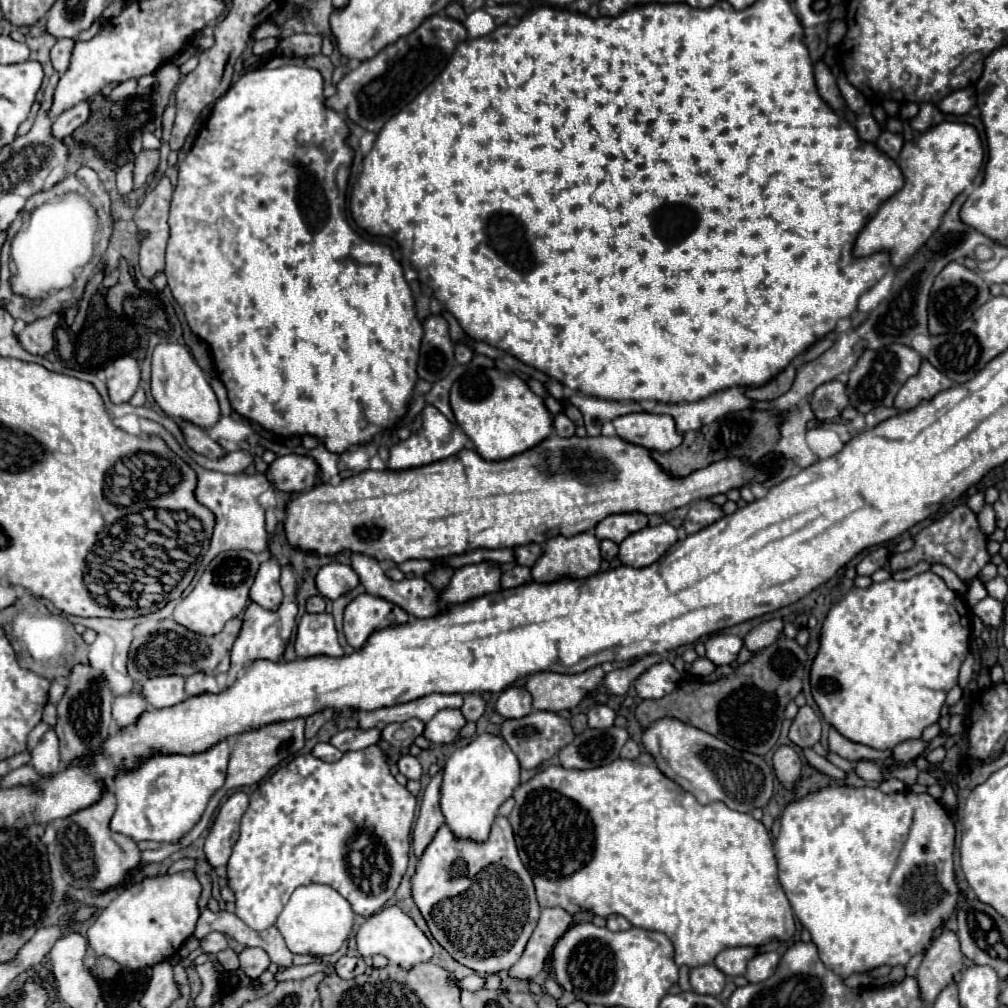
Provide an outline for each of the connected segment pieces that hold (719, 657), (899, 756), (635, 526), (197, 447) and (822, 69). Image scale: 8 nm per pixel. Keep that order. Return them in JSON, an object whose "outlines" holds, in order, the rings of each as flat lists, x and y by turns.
{"outlines":[[[717,635,705,643,707,659,715,665,731,665,737,659,737,653,741,647,743,647,743,641,735,635]],[[913,739,913,741,903,741,901,745,897,745,893,749,893,759,895,761,911,761,915,757,919,757,919,753,927,747,925,741,921,739]],[[623,513,623,515,609,515,605,517,595,529,593,535,599,541,613,541,613,543,621,543,627,535,641,531,643,527,647,527,647,517,643,513]],[[183,423,181,425,181,431,183,431,183,437,185,437,185,443,189,445,189,449,193,449,195,453,201,453,209,459,217,459,223,455,223,449,217,447,217,443,207,435,205,429,197,427,197,425,189,425,189,423]],[[817,63,815,65,815,81,817,81,817,89,819,89,819,95,821,99,837,113,845,113,845,99,841,97,839,89,837,89,837,83,835,83,835,77,829,73,827,65,825,63]]]}

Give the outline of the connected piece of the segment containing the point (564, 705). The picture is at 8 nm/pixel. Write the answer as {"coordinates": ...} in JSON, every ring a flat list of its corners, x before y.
{"coordinates":[[593,667,577,675,545,671,529,675,525,687,533,697,533,709,557,713,577,707,589,693,597,689,603,677,605,671,601,667]]}

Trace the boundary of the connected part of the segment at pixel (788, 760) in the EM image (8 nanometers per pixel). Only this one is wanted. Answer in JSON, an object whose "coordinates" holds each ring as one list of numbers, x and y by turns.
{"coordinates":[[781,745,773,755,773,769,777,779,783,783,785,789,795,789,799,775,801,775,801,759,797,751,789,745]]}

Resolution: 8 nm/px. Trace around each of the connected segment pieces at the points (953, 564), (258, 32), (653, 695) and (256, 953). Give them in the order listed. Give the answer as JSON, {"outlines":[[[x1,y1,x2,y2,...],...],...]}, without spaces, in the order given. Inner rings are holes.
{"outlines":[[[959,505,951,513,947,513,943,519,925,527,915,537,915,547,911,551,891,555,889,567,891,567,891,571,899,571,899,569,913,567,917,561,925,561,929,565,943,563,951,571,955,571,963,583,969,585,971,579,975,579,979,575,979,571,989,563,989,559,991,557,987,553,987,535,981,533,981,529,977,525,977,515,967,505]],[[263,23,263,25,259,25,259,27,253,31,253,39,259,41,259,39,265,39,265,37,277,37,277,33,279,33,279,29,277,29,275,25]],[[663,661,649,667,635,679,635,691,641,699,661,699,675,689,679,679,681,675,675,671,675,667,669,661]],[[243,949,239,953,239,967,243,973,247,973,251,979,259,977,269,967,269,957,263,949]]]}

